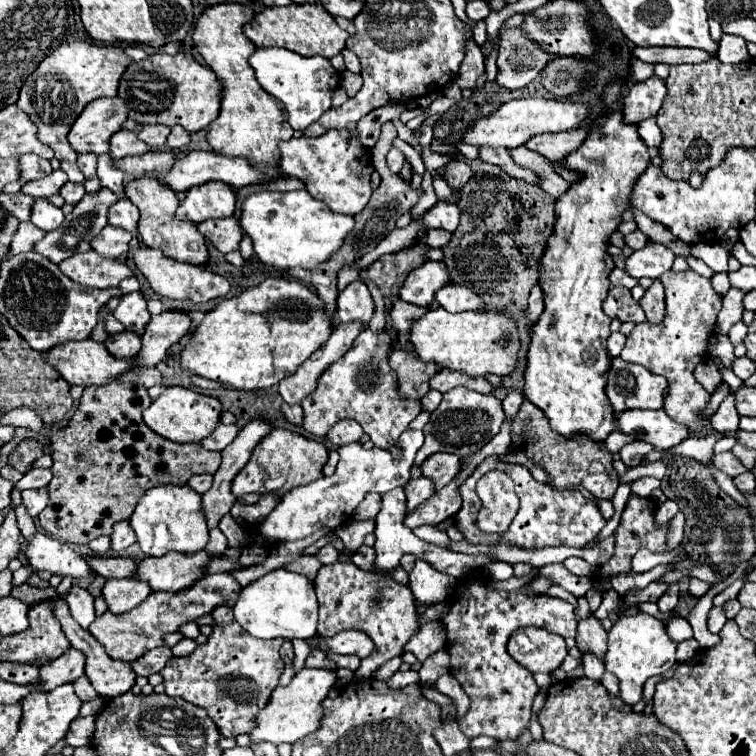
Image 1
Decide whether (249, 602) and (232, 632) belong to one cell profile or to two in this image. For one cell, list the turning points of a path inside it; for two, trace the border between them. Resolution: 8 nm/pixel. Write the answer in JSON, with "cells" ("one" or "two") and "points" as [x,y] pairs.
{"cells":"two","points":[[232,608],[235,620],[237,620],[237,622],[249,634],[251,634],[251,636],[265,640],[281,637],[285,640]]}

